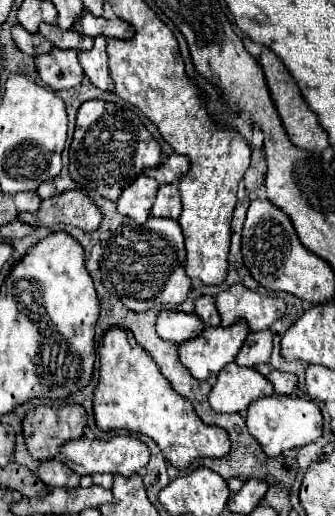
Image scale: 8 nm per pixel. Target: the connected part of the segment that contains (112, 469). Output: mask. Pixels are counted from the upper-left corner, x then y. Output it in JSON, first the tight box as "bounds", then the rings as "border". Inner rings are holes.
{"bounds":[58,436,150,476],"border":[[[82,436],[78,440],[68,440],[60,454],[58,460],[62,460],[68,468],[76,470],[80,476],[86,474],[96,474],[96,472],[110,472],[110,474],[122,474],[122,476],[132,476],[136,472],[140,472],[148,460],[150,460],[150,450],[144,442],[132,438],[132,436],[114,436],[110,440],[100,440],[100,438],[88,438]]]}

